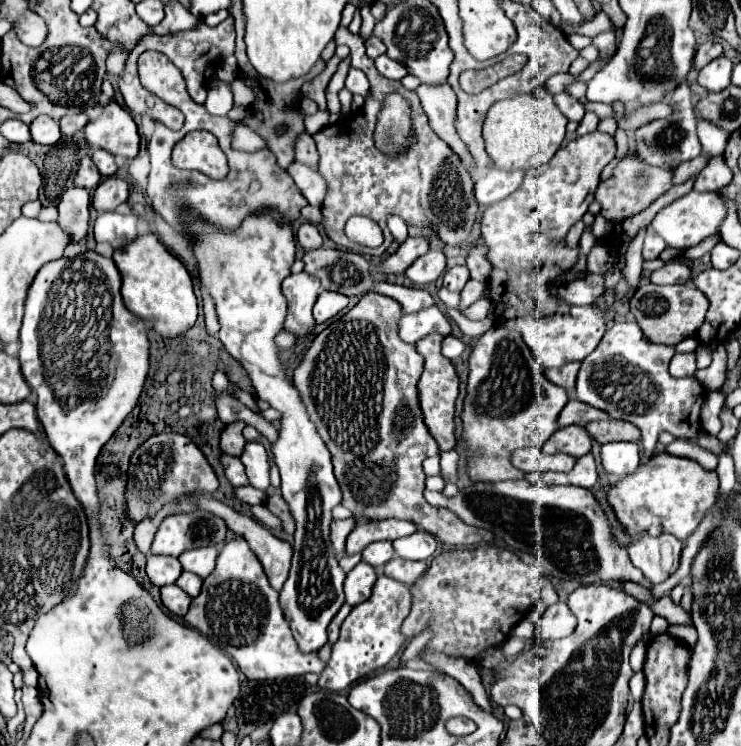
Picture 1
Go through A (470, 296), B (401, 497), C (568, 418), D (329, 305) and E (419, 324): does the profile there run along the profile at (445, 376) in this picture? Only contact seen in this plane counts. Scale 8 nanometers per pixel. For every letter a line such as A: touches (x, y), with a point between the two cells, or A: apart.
A: apart
B: touches (420, 404)
C: apart
D: apart
E: touches (427, 335)

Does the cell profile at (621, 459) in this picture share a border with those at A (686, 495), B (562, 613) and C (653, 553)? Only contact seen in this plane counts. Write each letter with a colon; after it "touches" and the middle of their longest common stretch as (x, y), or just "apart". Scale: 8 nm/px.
A: touches (629, 473)
B: apart
C: apart

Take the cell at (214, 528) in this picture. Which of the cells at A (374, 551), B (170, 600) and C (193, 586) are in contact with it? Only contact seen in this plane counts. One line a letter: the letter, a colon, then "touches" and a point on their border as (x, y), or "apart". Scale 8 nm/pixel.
A: apart
B: apart
C: apart

